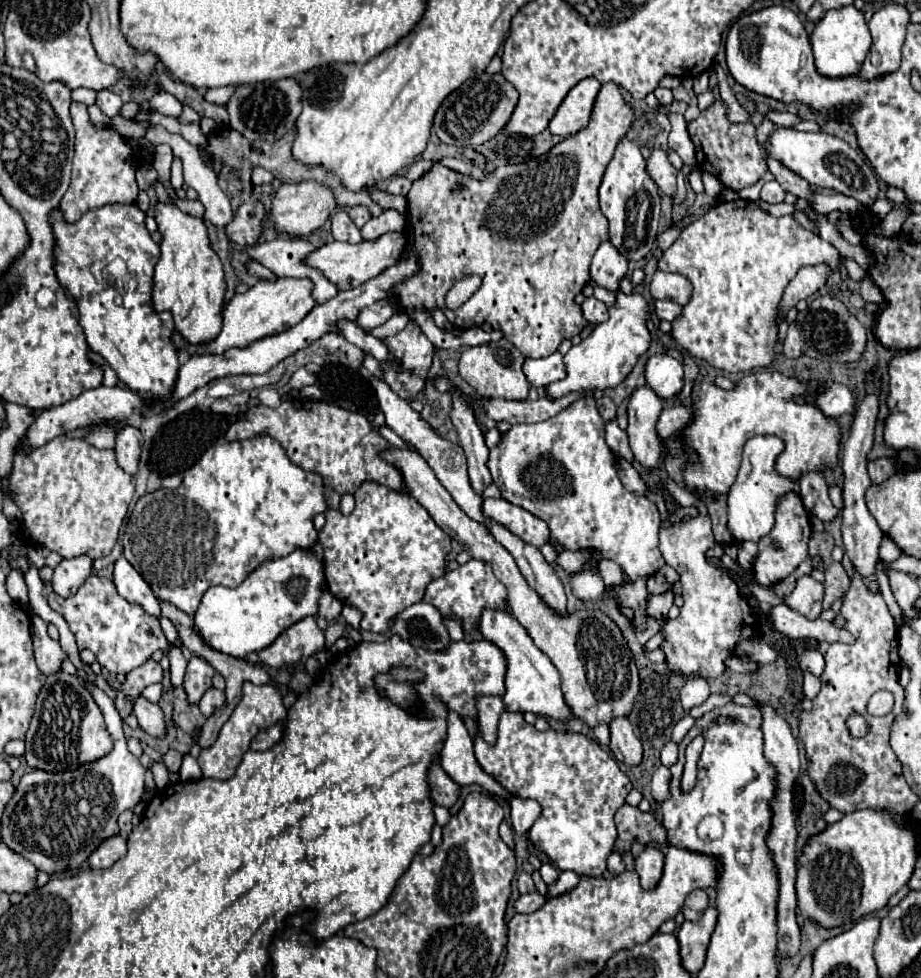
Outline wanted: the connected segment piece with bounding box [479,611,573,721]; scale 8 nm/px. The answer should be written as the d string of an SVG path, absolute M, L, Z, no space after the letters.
M483 611L479 625L481 625L483 637L491 641L493 645L497 645L505 655L505 663L507 663L505 695L503 695L505 709L519 711L519 713L531 711L551 721L567 721L573 713L563 699L559 671L555 669L553 661L541 649L535 647L533 639L519 625L519 621L507 611Z

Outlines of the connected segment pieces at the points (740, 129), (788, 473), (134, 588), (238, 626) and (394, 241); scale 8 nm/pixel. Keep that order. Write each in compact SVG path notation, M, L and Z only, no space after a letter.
M715 101L711 107L703 109L695 121L687 123L687 131L697 149L697 167L713 173L729 189L739 191L749 187L767 171L765 155L755 139L755 127L751 123L731 123L723 101Z
M759 371L759 373L751 373L751 375L747 375L747 377L743 377L739 383L737 383L737 387L735 389L731 389L731 391L725 391L725 389L721 389L721 387L717 387L717 385L709 385L709 383L697 383L697 387L693 389L693 411L695 411L695 415L693 415L693 423L685 429L685 431L681 431L681 441L675 441L675 439L669 439L667 441L667 451L663 453L663 455L667 455L667 453L671 453L671 455L679 455L681 451L695 451L697 455L699 455L699 463L697 465L689 465L685 471L683 471L683 475L685 475L685 483L687 483L687 487L689 489L711 489L711 491L715 491L715 493L727 493L727 489L729 489L729 485L735 481L735 475L737 475L737 469L739 469L739 463L741 463L741 451L743 451L743 445L745 445L745 441L747 439L751 439L751 437L755 437L755 435L777 435L777 437L781 437L783 441L785 441L785 451L777 457L777 471L781 473L781 475L785 475L785 477L793 477L793 479L799 479L803 473L807 473L807 471L813 471L813 469L817 469L817 471L821 471L821 467L825 467L825 465L835 465L835 459L837 459L837 451L839 451L839 427L837 427L837 423L833 421L833 419L827 419L819 409L815 409L815 407L811 407L811 405L797 405L797 403L793 403L791 401L791 397L793 395L799 395L799 393L803 393L805 389L817 389L819 387L819 383L815 383L815 381L811 381L811 383L801 383L801 381L795 381L795 379L791 379L791 377L787 377L787 375L781 375L781 373L777 373L777 371Z
M123 555L115 561L113 581L115 581L121 597L125 597L131 603L141 605L147 613L151 613L155 617L161 615L159 599L153 595L151 587L145 583L145 579L135 571L135 567Z
M297 549L287 557L267 561L253 571L239 587L211 587L201 599L195 613L195 629L203 641L215 651L247 657L251 651L261 651L271 645L285 629L303 617L317 617L323 589L323 565L313 551Z
M393 231L393 233L385 233L383 237L375 239L375 241L361 241L361 243L339 243L333 241L329 245L323 245L319 249L315 249L309 257L307 263L315 269L319 269L329 281L333 281L339 291L345 289L353 289L373 277L377 277L381 271L385 271L387 267L391 267L393 263L397 263L405 251L407 239L403 233Z

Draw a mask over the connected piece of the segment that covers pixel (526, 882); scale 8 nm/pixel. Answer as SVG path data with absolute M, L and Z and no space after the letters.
M525 871L519 873L519 877L517 877L517 887L519 887L521 893L531 893L531 891L535 891L535 883L533 883L531 875L525 873Z

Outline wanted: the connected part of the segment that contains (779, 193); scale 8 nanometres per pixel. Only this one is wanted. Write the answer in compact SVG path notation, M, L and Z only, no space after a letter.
M769 181L763 185L761 189L761 201L765 203L783 203L785 199L785 191L777 181Z

